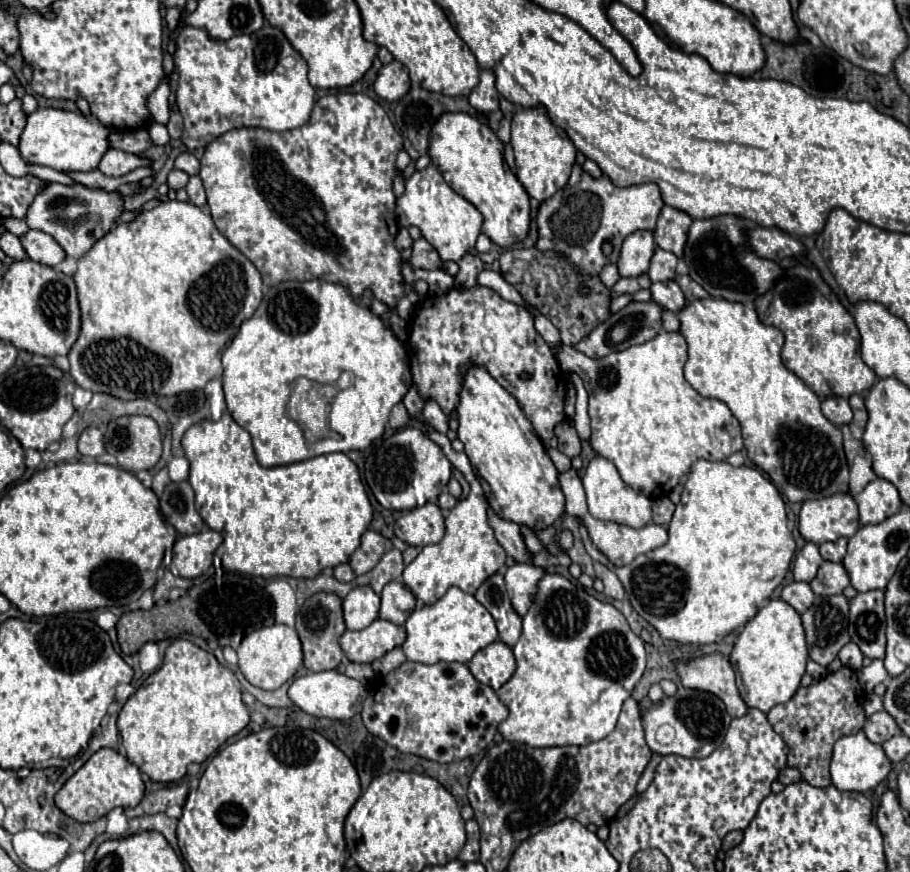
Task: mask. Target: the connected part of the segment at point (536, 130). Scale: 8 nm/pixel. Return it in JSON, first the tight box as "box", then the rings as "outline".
{"box":[512,107,576,201],"outline":[[[542,107],[520,109],[512,119],[512,149],[516,159],[516,177],[536,201],[546,201],[550,195],[566,187],[570,171],[576,163],[576,147],[566,131],[552,125]]]}

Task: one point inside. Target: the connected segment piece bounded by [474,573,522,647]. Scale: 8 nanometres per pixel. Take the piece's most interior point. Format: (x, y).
(492, 594)

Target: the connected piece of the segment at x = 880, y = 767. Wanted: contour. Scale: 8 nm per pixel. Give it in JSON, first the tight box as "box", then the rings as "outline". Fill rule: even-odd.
{"box":[830,731,892,793],"outline":[[[862,731],[856,735],[840,737],[834,745],[830,775],[832,775],[832,785],[838,791],[860,791],[860,793],[864,793],[868,789],[874,789],[880,781],[886,779],[890,769],[892,769],[892,765],[890,765],[890,759],[886,757],[884,749],[880,745],[868,741]]]}

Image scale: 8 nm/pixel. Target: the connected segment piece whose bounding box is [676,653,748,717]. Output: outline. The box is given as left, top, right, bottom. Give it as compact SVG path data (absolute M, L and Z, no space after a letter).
M714 653L702 659L694 659L692 663L678 663L676 671L682 677L684 687L710 691L720 697L732 717L742 717L748 711L746 703L742 701L736 689L734 671L728 659L724 659L722 655Z

